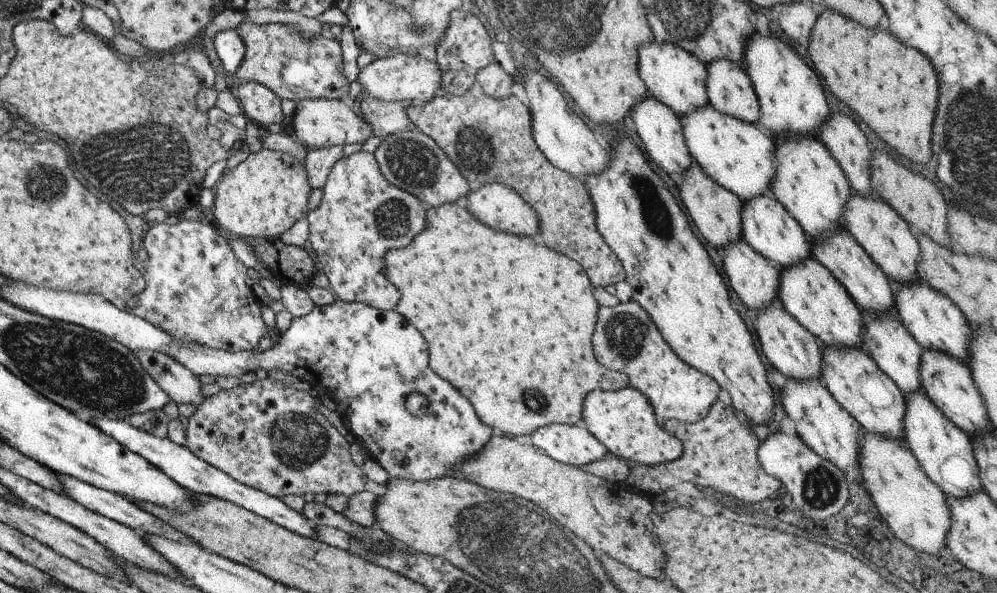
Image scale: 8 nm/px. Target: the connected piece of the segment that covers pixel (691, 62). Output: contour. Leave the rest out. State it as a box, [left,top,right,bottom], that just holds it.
[638,41,708,117]

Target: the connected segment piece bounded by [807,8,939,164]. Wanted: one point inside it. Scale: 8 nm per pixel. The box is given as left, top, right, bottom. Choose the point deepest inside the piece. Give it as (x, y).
(893, 89)

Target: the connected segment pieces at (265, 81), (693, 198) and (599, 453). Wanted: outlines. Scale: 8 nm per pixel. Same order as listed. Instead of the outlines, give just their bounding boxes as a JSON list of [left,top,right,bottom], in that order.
[[233,20,350,101],[677,163,742,252],[526,422,608,468]]

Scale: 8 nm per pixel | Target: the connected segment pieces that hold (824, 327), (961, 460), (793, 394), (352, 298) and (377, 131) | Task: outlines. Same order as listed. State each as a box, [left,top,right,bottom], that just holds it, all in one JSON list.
[[777,256,862,347],[902,389,981,498],[779,378,860,473],[306,151,425,310],[360,96,414,139]]

